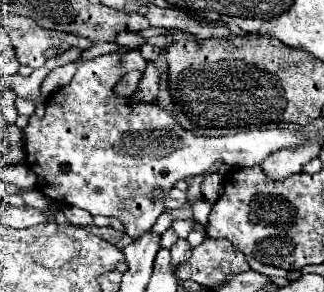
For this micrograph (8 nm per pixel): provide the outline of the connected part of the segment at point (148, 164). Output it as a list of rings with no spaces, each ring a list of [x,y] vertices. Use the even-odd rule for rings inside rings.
[[[126,49],[108,53],[96,59],[80,59],[76,65],[76,73],[70,85],[50,95],[46,103],[44,117],[30,115],[28,125],[24,127],[26,135],[26,157],[28,167],[42,177],[40,191],[50,201],[60,201],[74,207],[88,211],[90,215],[104,215],[116,217],[126,227],[126,235],[138,239],[142,233],[150,231],[156,219],[164,213],[162,199],[174,187],[176,181],[188,179],[194,175],[204,175],[216,161],[226,163],[230,167],[254,167],[260,165],[270,153],[282,147],[296,147],[306,143],[300,131],[292,127],[270,127],[270,129],[252,129],[236,135],[222,135],[222,137],[206,137],[186,131],[178,125],[176,117],[168,111],[158,107],[156,103],[138,101],[134,97],[120,97],[116,95],[114,87],[124,77],[126,69],[122,67],[122,55]],[[152,189],[162,189],[156,197]]]

